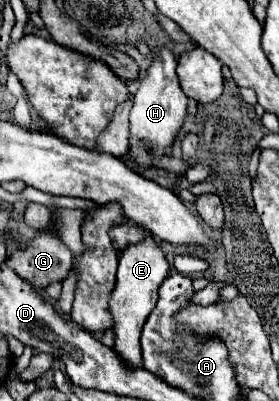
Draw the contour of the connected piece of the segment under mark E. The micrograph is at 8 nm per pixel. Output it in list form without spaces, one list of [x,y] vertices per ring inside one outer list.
[[[144,230],[144,232],[146,232],[146,236],[144,236],[142,242],[128,244],[120,252],[116,288],[114,288],[112,298],[110,298],[110,312],[114,316],[114,332],[116,332],[114,350],[130,366],[140,366],[142,364],[140,342],[138,342],[140,332],[142,332],[142,326],[144,326],[146,318],[150,316],[150,312],[154,310],[154,306],[158,302],[158,288],[160,288],[160,284],[166,280],[166,276],[170,272],[170,264],[168,264],[166,256],[164,256],[160,244],[154,240],[154,236],[148,230]]]

